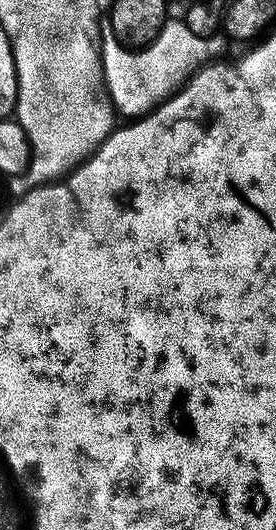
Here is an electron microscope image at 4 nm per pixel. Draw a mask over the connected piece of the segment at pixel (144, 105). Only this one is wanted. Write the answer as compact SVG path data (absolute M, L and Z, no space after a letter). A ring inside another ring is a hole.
M180 18L167 19L153 43L139 48L128 47L110 27L103 27L102 68L115 111L119 115L126 115L126 118L153 112L174 94L179 84L189 80L201 67L219 59L225 44L228 42L223 35L206 37L195 34Z

